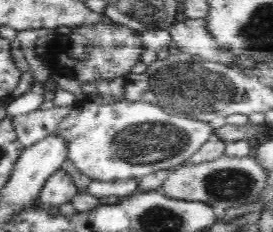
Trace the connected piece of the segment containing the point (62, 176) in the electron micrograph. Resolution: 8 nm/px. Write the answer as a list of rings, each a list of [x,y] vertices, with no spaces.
[[[62,168],[54,171],[52,176],[48,176],[46,184],[40,192],[40,199],[37,206],[48,206],[48,208],[58,208],[62,204],[72,203],[80,190],[72,181],[72,177]]]

